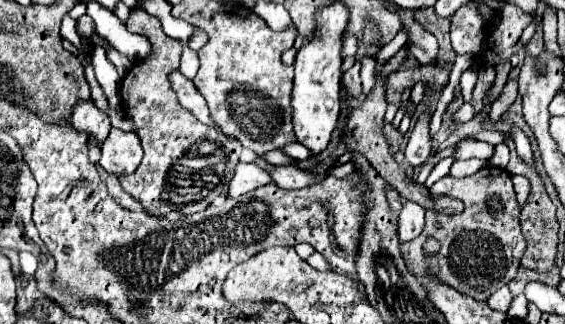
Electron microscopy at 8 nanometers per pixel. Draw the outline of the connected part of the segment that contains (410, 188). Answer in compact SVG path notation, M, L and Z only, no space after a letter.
M404 45L394 57L390 57L390 59L382 65L380 73L376 75L376 85L374 85L374 89L364 97L362 105L352 111L352 115L350 115L350 131L354 131L354 139L350 139L350 145L352 145L352 147L358 147L360 151L364 151L364 155L370 159L370 163L374 165L374 169L378 169L378 173L390 183L390 187L396 189L404 199L414 201L414 203L422 205L424 209L432 209L434 213L440 213L440 215L462 213L462 211L464 211L464 203L458 201L458 199L452 199L452 197L438 197L436 201L432 201L432 199L430 199L430 189L428 189L426 185L420 185L420 183L408 179L406 173L404 173L404 169L402 169L402 165L398 165L398 163L394 161L394 157L388 153L388 143L386 143L386 137L384 137L384 113L386 113L386 93L384 93L384 85L386 85L386 75L390 75L392 71L396 71L398 67L402 67L402 63L406 61L406 55L408 55L408 53L410 53L410 51L408 51L406 45Z

